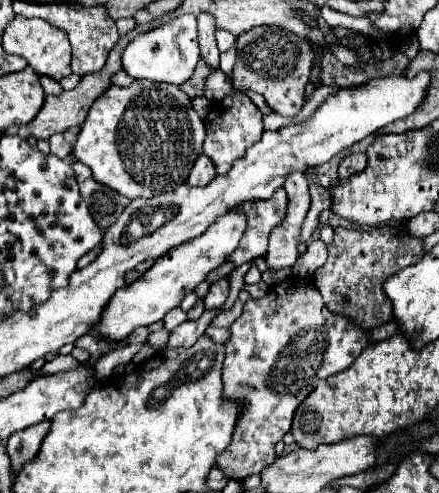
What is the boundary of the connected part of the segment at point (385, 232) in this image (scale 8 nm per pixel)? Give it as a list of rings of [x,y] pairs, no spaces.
[[[336,228],[334,240],[328,244],[328,260],[312,280],[330,312],[350,318],[354,326],[368,332],[392,320],[390,300],[382,292],[384,280],[400,268],[416,264],[422,256],[422,240],[408,234],[396,236],[394,228],[372,228],[368,234],[364,228]]]

